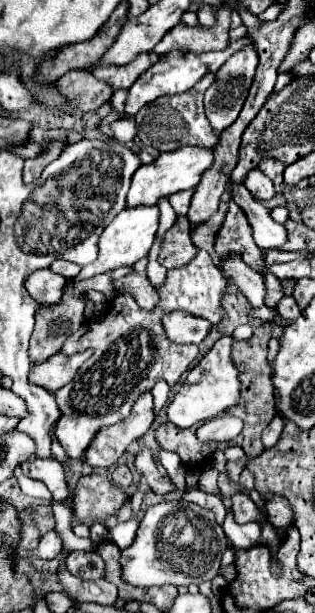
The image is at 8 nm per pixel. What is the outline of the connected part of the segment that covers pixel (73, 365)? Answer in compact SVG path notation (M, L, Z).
M84 351L84 353L76 353L76 355L64 355L64 353L56 353L54 357L46 359L40 365L34 365L28 373L28 381L42 385L44 389L48 389L50 393L54 393L56 389L60 389L62 385L70 383L74 373L82 367L82 363L92 355L92 351Z

